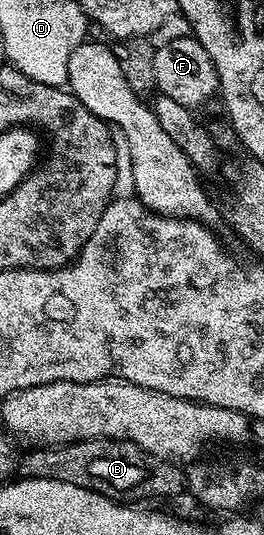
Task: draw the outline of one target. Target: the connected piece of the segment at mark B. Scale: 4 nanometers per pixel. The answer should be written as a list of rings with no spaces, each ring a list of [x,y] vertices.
[[[78,440],[75,444],[35,446],[20,455],[17,472],[23,478],[36,476],[69,482],[73,486],[88,488],[112,498],[131,498],[127,496],[133,495],[134,492],[139,496],[179,496],[185,492],[185,472],[178,463],[151,456],[145,450],[141,450],[141,446],[128,440]]]

